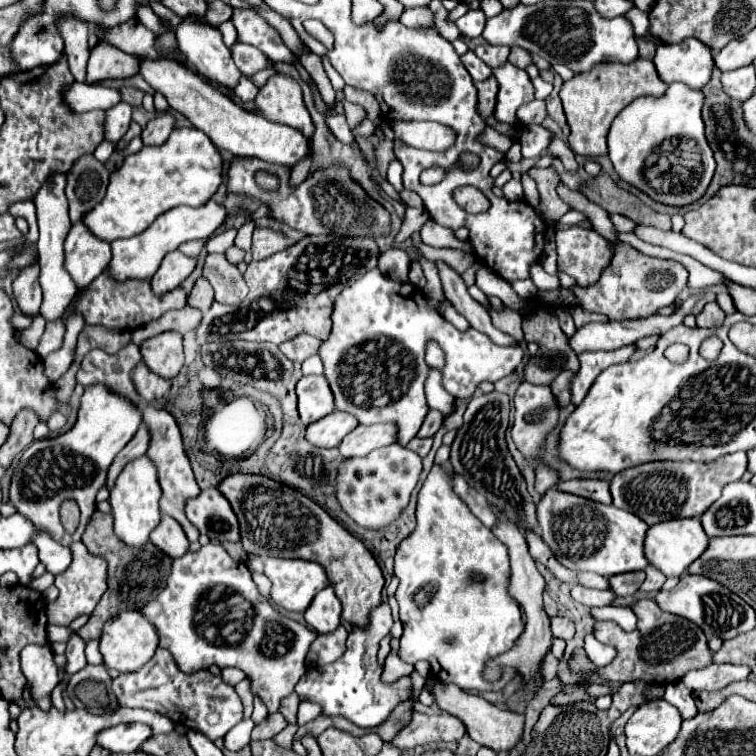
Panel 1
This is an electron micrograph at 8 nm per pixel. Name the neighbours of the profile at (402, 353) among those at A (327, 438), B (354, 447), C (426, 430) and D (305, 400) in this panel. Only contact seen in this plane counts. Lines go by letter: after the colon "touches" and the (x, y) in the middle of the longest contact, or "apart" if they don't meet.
A: touches (350, 414)
B: touches (384, 422)
C: touches (422, 422)
D: touches (330, 390)

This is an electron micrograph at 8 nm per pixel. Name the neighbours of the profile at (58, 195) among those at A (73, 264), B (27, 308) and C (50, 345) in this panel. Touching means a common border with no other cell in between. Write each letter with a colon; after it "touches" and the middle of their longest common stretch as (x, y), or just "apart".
A: touches (64, 259)
B: touches (40, 287)
C: touches (54, 320)

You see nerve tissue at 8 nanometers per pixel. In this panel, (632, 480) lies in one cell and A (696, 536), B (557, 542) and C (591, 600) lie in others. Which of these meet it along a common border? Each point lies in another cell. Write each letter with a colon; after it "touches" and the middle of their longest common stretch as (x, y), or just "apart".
A: touches (674, 518)
B: touches (631, 512)
C: apart

